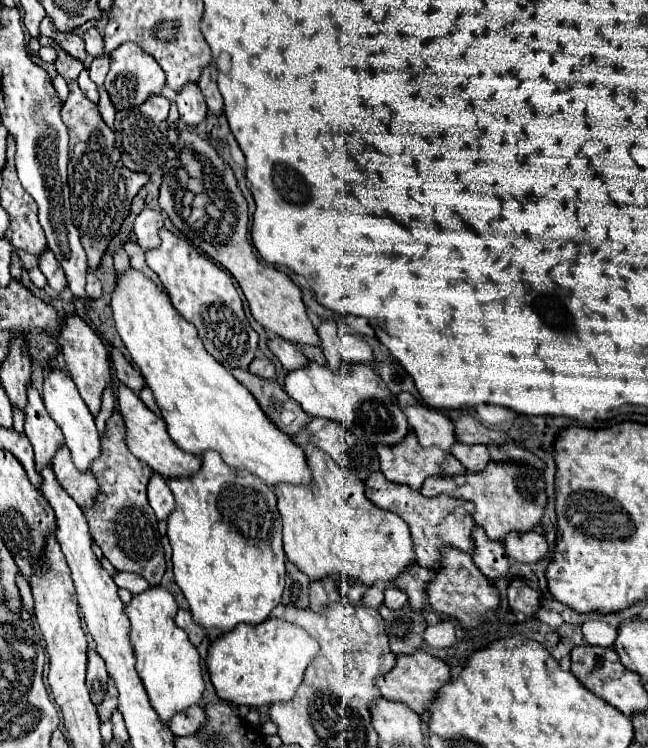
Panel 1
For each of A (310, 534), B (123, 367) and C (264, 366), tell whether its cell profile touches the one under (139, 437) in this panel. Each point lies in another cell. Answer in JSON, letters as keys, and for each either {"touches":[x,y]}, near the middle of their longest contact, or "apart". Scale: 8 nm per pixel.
{"A":"apart","B":{"touches":[130,388]},"C":"apart"}

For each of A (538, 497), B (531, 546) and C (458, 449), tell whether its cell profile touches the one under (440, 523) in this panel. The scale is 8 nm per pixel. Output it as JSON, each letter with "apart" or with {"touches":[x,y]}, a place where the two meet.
{"A":{"touches":[454,496]},"B":"apart","C":"apart"}

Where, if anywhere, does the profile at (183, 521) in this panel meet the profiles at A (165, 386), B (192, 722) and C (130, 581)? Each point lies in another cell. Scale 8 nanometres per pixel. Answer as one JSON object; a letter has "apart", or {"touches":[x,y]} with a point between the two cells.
{"A":{"touches":[236,467]},"B":"apart","C":"apart"}

